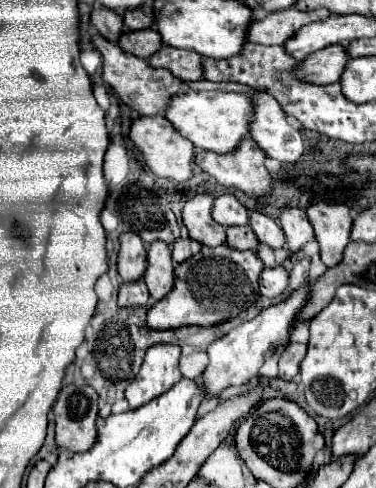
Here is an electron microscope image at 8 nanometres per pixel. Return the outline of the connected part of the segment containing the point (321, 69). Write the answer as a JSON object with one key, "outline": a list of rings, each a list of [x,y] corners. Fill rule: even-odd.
{"outline":[[[336,43],[330,45],[314,55],[310,55],[308,59],[300,61],[302,65],[298,65],[296,75],[312,81],[316,85],[328,85],[328,83],[336,83],[342,77],[342,69],[346,67],[346,61],[350,59],[350,55],[346,53],[346,47]]]}

